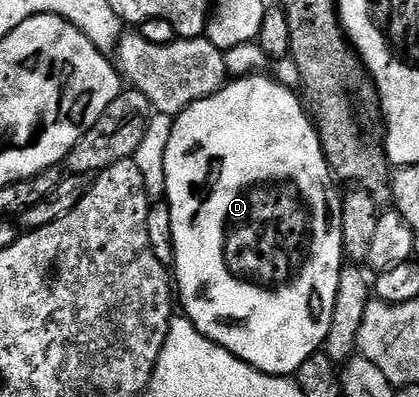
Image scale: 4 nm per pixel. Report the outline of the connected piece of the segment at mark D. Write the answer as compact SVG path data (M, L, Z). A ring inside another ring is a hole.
M255 73L235 78L227 82L222 90L214 95L209 95L207 99L196 101L188 109L181 111L173 120L174 128L170 131L170 136L166 139L166 152L162 155L162 171L166 174L166 195L165 202L170 205L172 213L172 237L174 238L174 266L173 274L176 276L176 291L182 294L182 307L185 318L194 322L194 327L204 337L208 337L212 342L223 347L228 353L232 353L238 359L243 359L250 367L255 367L258 371L263 371L265 375L276 375L279 377L293 376L308 361L308 357L319 354L323 350L326 338L328 337L328 325L332 325L332 309L336 309L336 285L340 285L340 273L344 266L344 256L342 254L342 208L340 206L339 192L334 192L335 176L332 174L326 154L322 151L322 142L318 136L318 129L314 126L303 100L297 94L293 95L282 83L277 83L274 79L269 79L269 74Z

